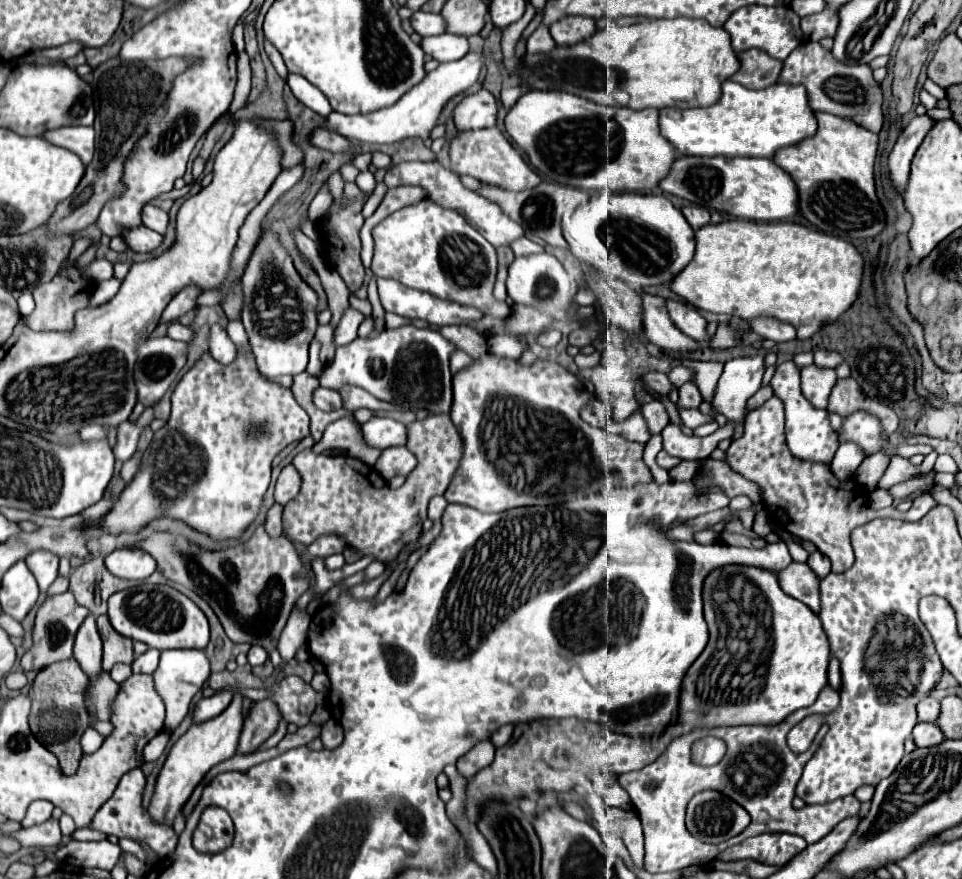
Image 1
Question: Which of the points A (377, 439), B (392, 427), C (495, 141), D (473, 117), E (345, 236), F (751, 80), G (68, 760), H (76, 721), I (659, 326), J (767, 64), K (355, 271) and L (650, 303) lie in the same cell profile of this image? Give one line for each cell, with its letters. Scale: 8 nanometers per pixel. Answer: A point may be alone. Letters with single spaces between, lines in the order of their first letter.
A B
C
D
E K
F J
G H
I L

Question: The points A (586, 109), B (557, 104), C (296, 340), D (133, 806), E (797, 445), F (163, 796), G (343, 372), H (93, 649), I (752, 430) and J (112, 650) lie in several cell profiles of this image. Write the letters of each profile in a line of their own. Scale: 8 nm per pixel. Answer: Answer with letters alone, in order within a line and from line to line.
A B
C
D
E
F
G
H
I
J

